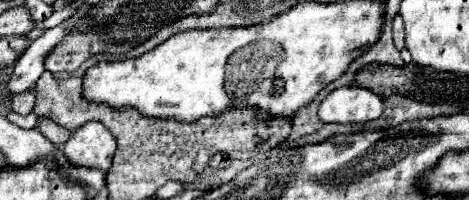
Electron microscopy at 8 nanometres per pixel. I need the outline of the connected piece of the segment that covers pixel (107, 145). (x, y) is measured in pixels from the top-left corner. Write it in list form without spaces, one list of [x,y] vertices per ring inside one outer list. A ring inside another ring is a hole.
[[[90,121],[82,125],[64,145],[64,155],[72,165],[94,167],[104,173],[112,167],[114,151],[116,139],[100,121]]]

